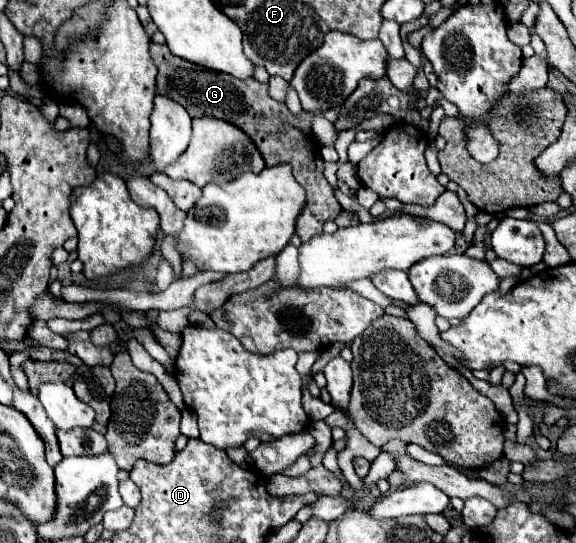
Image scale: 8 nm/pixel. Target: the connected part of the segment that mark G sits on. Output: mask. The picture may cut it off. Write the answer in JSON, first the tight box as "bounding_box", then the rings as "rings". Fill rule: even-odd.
{"bounding_box":[150,43,342,243],"rings":[[[152,43],[150,55],[158,67],[156,91],[160,95],[166,95],[166,97],[178,101],[182,107],[186,107],[190,117],[208,115],[208,117],[218,117],[218,119],[224,119],[224,121],[240,127],[256,143],[256,147],[262,153],[268,167],[270,165],[274,167],[280,163],[288,163],[292,167],[296,181],[304,187],[306,197],[308,197],[308,203],[296,221],[296,235],[302,239],[302,243],[320,235],[322,225],[340,215],[342,207],[336,201],[330,183],[322,175],[324,159],[322,159],[320,149],[312,135],[312,117],[320,115],[320,111],[316,111],[316,113],[302,111],[302,115],[298,119],[298,117],[290,115],[286,103],[274,101],[268,95],[266,83],[258,83],[254,77],[242,81],[242,79],[234,79],[232,75],[226,75],[226,73],[198,67],[190,61],[184,61],[184,59],[172,55],[166,45]]]}

